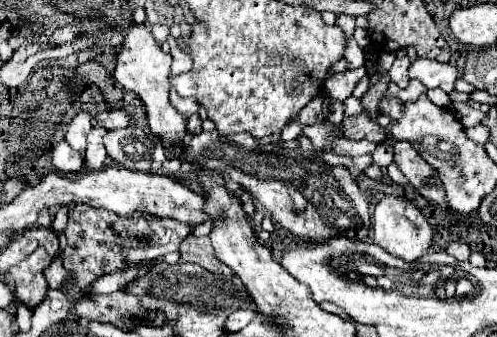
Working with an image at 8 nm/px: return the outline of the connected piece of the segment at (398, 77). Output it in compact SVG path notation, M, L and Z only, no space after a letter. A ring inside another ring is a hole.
M403 56L403 58L397 58L397 60L393 62L391 70L389 70L391 80L393 80L399 88L407 88L407 84L409 84L409 76L407 76L407 68L409 68L409 64L411 64L409 58Z

